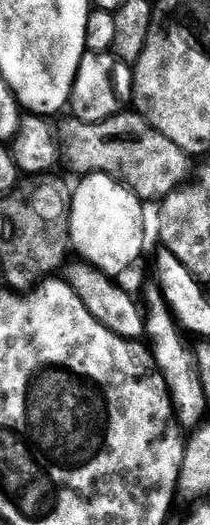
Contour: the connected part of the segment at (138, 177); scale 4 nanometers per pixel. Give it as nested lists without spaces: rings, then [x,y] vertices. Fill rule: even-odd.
[[[135,112],[110,114],[97,122],[68,116],[58,126],[59,149],[63,161],[68,161],[81,175],[109,174],[136,192],[160,182],[168,174],[178,154],[178,148],[162,132],[158,132],[141,115]]]

